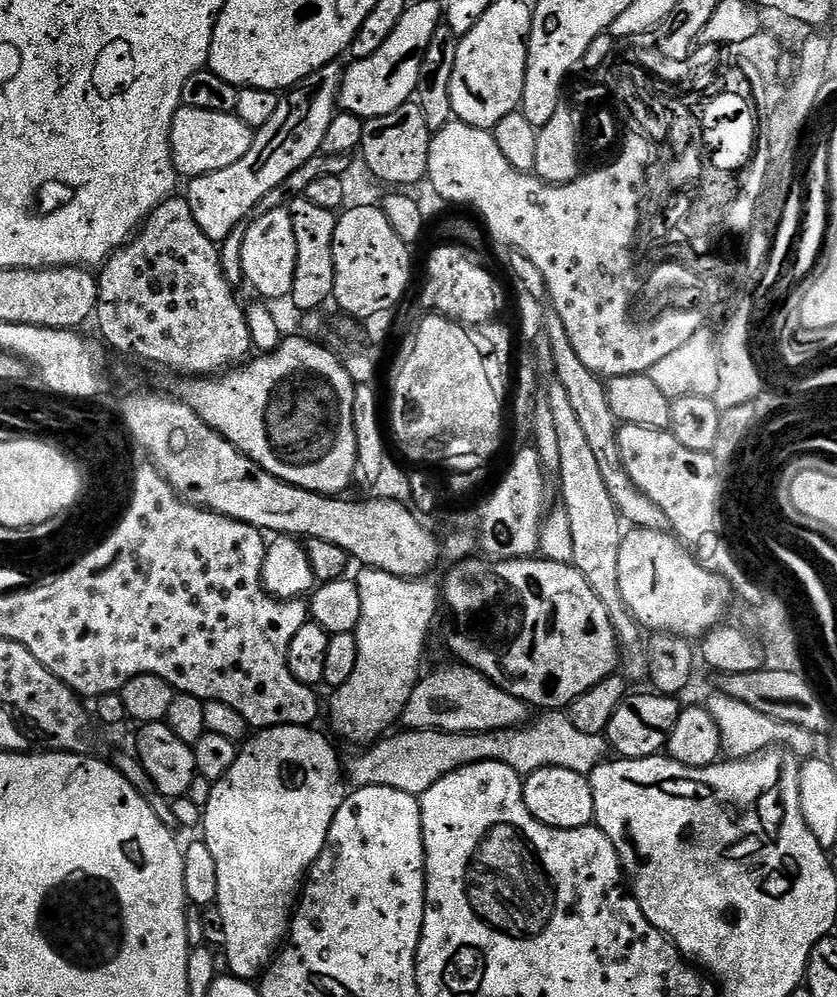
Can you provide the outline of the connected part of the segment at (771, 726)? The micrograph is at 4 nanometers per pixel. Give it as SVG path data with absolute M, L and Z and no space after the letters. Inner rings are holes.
M713 691L712 697L706 701L709 714L718 722L718 734L722 734L722 753L729 760L745 760L748 756L756 756L767 748L783 746L796 753L800 758L812 758L817 755L817 733L808 732L793 724L783 724L774 718L766 718L766 714L758 714L746 702L738 702L738 698L730 698L724 692Z

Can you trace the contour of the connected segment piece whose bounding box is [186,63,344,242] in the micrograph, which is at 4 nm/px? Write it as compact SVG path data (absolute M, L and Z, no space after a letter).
M339 63L322 66L322 70L310 74L281 99L274 118L253 135L250 150L246 150L244 157L238 158L234 166L226 166L226 170L214 174L193 176L187 181L186 199L194 214L194 222L198 222L206 238L223 242L261 207L259 204L279 184L286 183L312 155L320 152L322 138L338 111L343 80L344 68Z

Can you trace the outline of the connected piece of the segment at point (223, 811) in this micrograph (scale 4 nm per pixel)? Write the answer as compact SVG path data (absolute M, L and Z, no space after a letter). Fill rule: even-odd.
M298 726L257 731L237 751L236 761L228 774L213 783L210 800L202 809L202 839L206 846L210 846L210 854L218 866L215 907L220 908L220 920L224 923L227 971L239 980L255 981L271 965L278 949L285 943L298 893L309 868L326 846L334 814L338 814L346 795L342 760L340 764L331 742L322 733L312 731L316 730Z

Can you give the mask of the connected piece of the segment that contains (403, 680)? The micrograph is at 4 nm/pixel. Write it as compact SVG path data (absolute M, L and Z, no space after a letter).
M364 568L355 573L354 579L362 597L362 618L355 630L358 663L350 679L331 693L332 728L342 739L360 744L356 746L368 746L401 719L411 692L421 679L420 663L442 592L432 578L408 580L377 568Z

